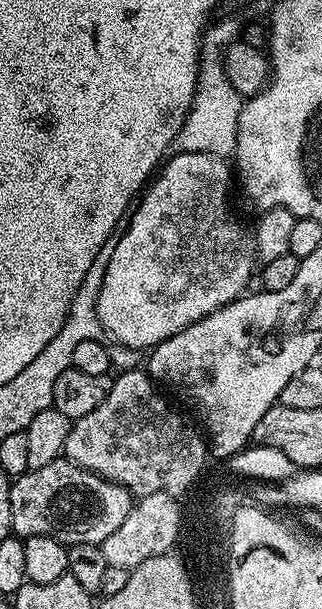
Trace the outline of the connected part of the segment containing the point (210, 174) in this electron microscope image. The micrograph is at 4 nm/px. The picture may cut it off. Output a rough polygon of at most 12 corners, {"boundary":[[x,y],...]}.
{"boundary":[[180,151],[114,240],[95,306],[150,349],[244,294],[232,168]]}

